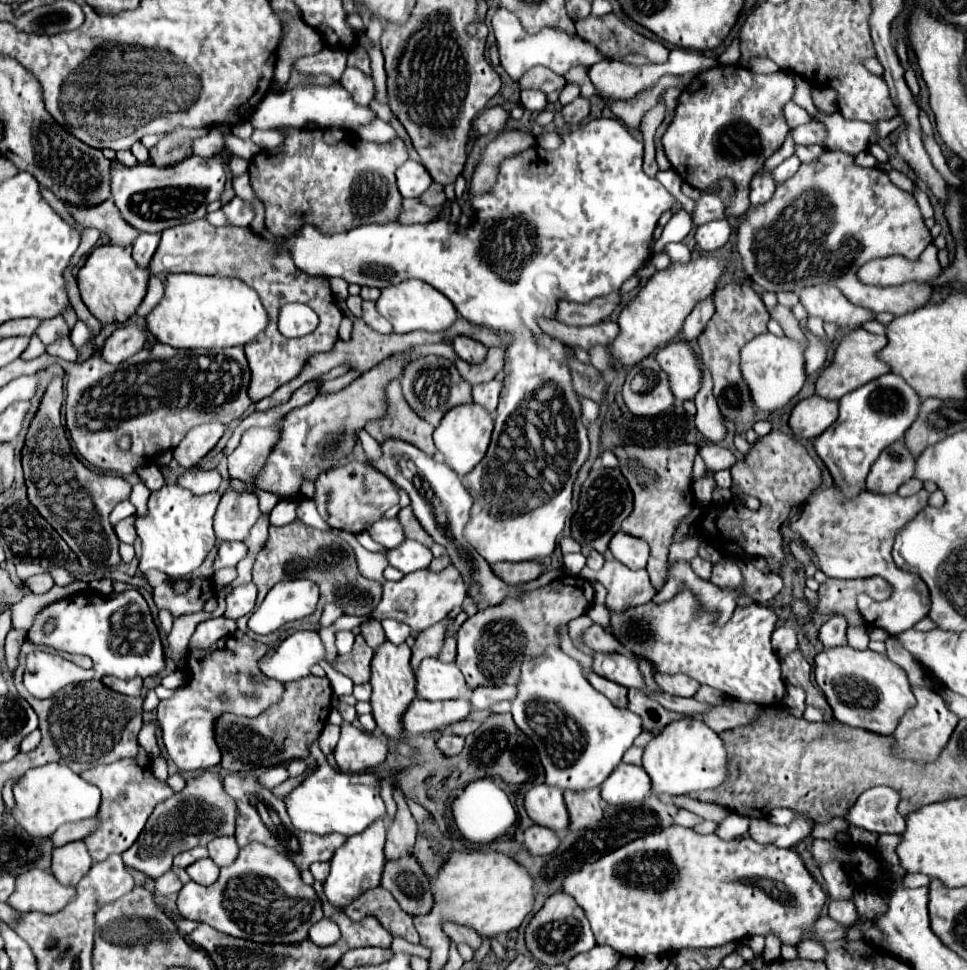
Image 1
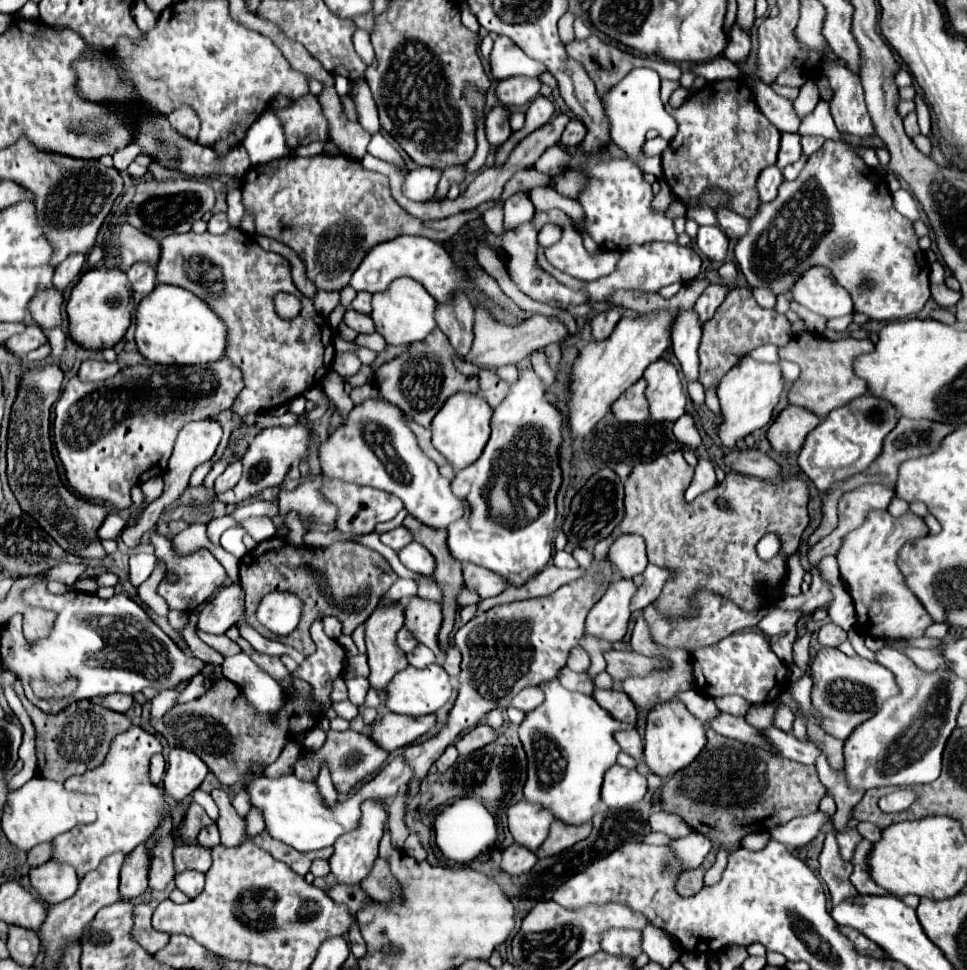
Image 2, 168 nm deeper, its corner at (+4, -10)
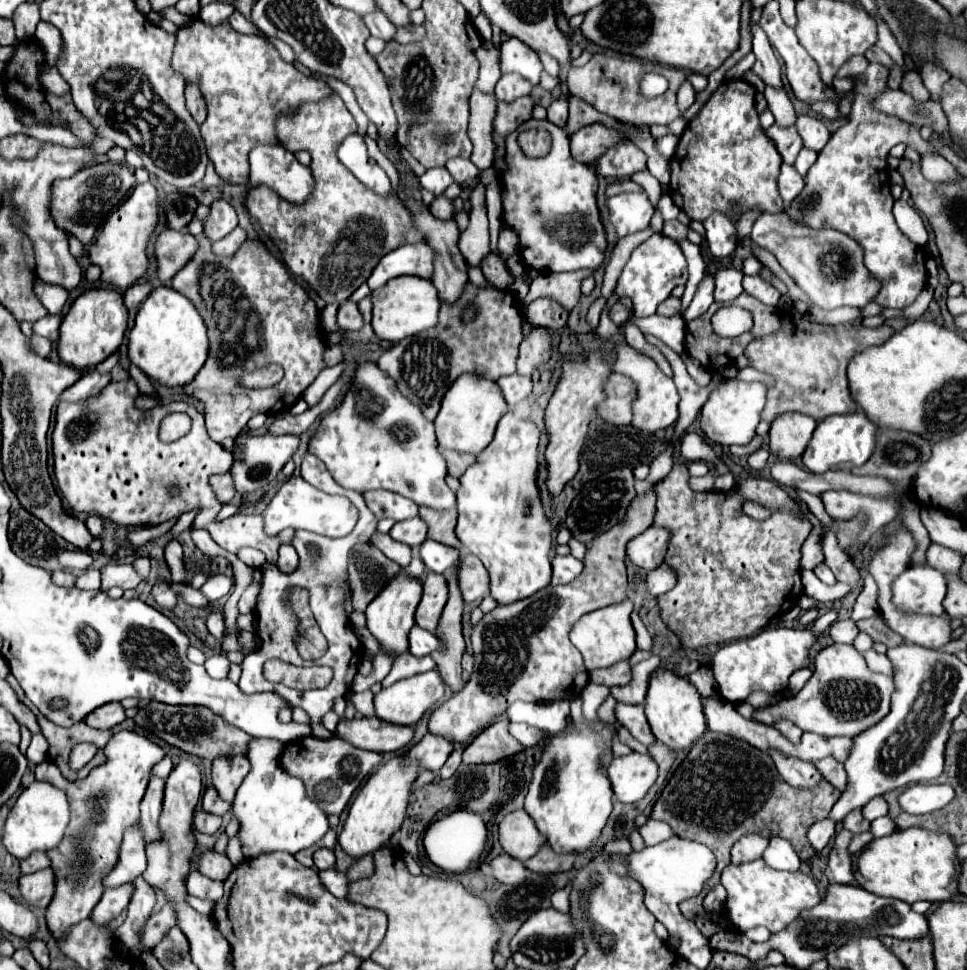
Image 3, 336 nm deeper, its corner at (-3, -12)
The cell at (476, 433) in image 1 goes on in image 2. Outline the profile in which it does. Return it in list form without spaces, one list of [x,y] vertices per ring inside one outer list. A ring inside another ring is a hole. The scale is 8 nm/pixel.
[[[454,394],[438,416],[432,420],[432,444],[434,448],[452,464],[454,472],[474,464],[478,456],[482,454],[482,448],[486,446],[486,440],[490,438],[490,418],[492,418],[492,408],[482,400],[478,394]]]

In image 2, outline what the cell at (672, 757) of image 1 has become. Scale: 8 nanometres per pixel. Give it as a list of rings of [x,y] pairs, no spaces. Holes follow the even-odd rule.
[[[666,702],[658,704],[648,720],[646,720],[646,736],[644,736],[644,762],[648,772],[668,780],[676,772],[684,770],[688,764],[692,764],[700,752],[706,746],[706,728],[704,724],[690,714],[680,702]]]

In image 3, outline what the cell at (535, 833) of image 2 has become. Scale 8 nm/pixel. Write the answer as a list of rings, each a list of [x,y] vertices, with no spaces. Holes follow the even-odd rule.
[[[515,810],[509,812],[499,824],[499,844],[505,854],[525,862],[537,854],[541,844],[545,844],[545,838],[525,810]]]

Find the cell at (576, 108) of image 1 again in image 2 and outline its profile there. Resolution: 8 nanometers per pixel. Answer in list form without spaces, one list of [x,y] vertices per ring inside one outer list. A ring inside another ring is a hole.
[[[570,120],[570,122],[566,124],[564,132],[562,132],[562,144],[566,144],[566,146],[576,146],[576,144],[580,144],[580,142],[584,140],[584,136],[586,136],[584,124],[582,124],[580,120]]]

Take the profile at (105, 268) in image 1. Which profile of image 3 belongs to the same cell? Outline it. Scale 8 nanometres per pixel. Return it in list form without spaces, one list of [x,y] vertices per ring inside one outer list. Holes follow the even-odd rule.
[[[91,288],[83,292],[63,318],[59,326],[57,354],[63,364],[73,368],[93,368],[111,356],[123,342],[127,328],[127,310],[123,306],[123,296],[115,290]]]

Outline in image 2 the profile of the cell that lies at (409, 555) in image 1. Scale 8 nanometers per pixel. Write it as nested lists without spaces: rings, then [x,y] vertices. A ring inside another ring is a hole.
[[[410,542],[406,548],[402,548],[398,552],[398,558],[406,568],[418,574],[430,576],[434,572],[434,556],[426,548],[422,548],[418,542]]]

